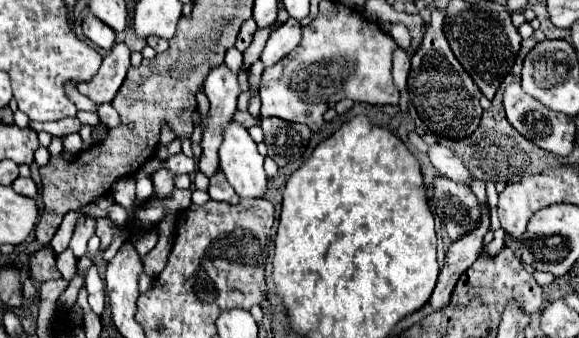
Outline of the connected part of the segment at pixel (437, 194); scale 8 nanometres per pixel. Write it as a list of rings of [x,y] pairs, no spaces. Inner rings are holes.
[[[435,177],[433,197],[429,205],[431,209],[439,211],[451,241],[477,225],[479,201],[467,185],[455,183],[447,177]]]

